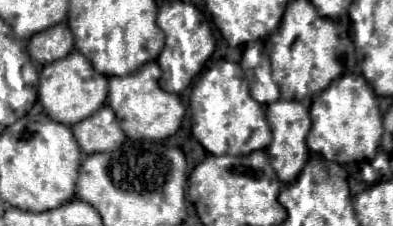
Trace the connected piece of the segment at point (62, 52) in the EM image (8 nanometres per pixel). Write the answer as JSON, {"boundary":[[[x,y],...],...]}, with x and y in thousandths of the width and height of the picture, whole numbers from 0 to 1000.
{"boundary":[[[165,97],[89,150],[69,195],[69,230],[79,265],[89,265],[94,283],[130,283],[140,265],[155,265],[181,221],[186,221],[186,150]]]}

